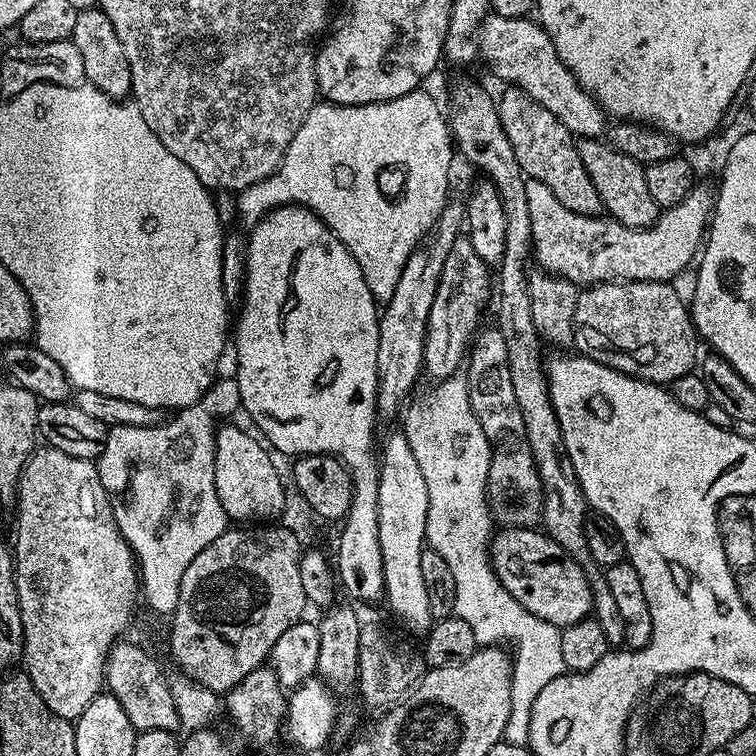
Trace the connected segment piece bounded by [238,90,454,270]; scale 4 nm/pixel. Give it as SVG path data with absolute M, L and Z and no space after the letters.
M417 90L405 96L399 96L393 100L378 102L377 104L329 104L327 102L318 102L312 107L310 114L306 114L302 126L298 126L298 134L294 134L294 138L286 150L284 163L276 167L274 174L262 178L262 182L254 182L249 188L239 193L241 218L248 223L248 226L255 226L268 212L273 212L274 209L287 204L299 204L301 208L308 208L315 216L322 218L322 222L326 222L326 226L339 238L342 246L346 246L346 250L350 250L354 262L358 262L361 270L374 268L374 250L370 246L370 238L380 238L380 232L394 232L396 228L400 228L406 222L416 218L414 208L416 208L416 200L418 200L418 196L422 192L422 176L420 176L420 172L418 172L418 168L414 164L428 164L428 188L450 188L448 175L452 172L452 152L454 156L452 129L448 127L445 109L440 109L439 102L430 93L424 91Z

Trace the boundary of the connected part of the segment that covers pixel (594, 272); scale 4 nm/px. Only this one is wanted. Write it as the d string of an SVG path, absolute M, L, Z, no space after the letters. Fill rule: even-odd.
M526 179L526 203L530 210L530 230L532 231L532 250L536 262L540 262L539 267L545 272L553 272L556 276L566 278L571 284L577 286L591 286L594 284L603 284L605 282L615 282L617 280L663 280L665 282L675 281L675 276L687 266L688 263L697 259L698 253L701 251L702 245L706 239L706 233L712 218L712 210L716 206L717 189L712 188L703 182L697 182L692 186L692 192L686 198L682 198L682 202L678 202L673 208L665 208L649 228L627 228L622 226L617 220L605 218L603 215L587 216L586 214L578 214L574 210L570 210L566 206L562 206L562 202L558 202L558 198L554 198L554 194L550 194L550 186L542 186L542 182L537 180Z

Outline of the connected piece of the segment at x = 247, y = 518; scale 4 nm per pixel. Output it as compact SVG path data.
M226 422L226 424L222 427L220 425L217 427L215 431L215 460L214 460L214 476L215 476L215 490L218 494L219 501L222 502L223 510L227 513L229 519L238 521L238 522L268 522L270 518L274 518L280 515L285 506L286 506L286 490L282 484L282 480L280 478L280 474L276 468L276 464L273 458L270 456L271 451L253 434L248 434L246 431L232 425L228 424L232 422Z

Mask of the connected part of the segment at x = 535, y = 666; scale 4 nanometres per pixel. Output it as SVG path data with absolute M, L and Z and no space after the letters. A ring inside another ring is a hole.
M457 374L448 377L431 385L432 392L428 392L412 409L407 409L408 417L402 424L402 430L406 434L406 438L410 442L410 450L414 450L414 458L418 462L418 466L422 469L422 475L426 478L426 494L428 495L428 513L426 514L426 530L424 531L424 539L427 547L433 548L438 554L442 554L442 558L446 558L446 566L450 566L450 570L454 574L454 606L456 607L455 615L462 618L462 622L470 622L470 630L474 630L474 638L477 645L480 646L509 646L508 644L516 644L516 652L511 653L512 657L512 685L510 686L510 718L506 718L506 730L504 731L503 743L505 744L522 744L527 745L528 735L530 734L530 710L534 706L534 698L538 698L538 694L542 694L542 688L554 682L554 678L563 676L566 669L562 662L562 638L560 637L561 629L554 627L550 622L546 622L542 618L538 618L534 614L530 614L530 610L526 610L526 606L522 606L514 598L514 594L510 594L510 590L506 590L500 585L499 578L496 577L496 571L492 568L490 559L490 541L494 535L494 521L492 512L488 508L488 475L490 474L490 458L492 457L492 447L486 438L486 434L482 434L482 426L478 422L478 418L474 414L474 410L470 406L470 394L468 393L468 381L463 375Z

